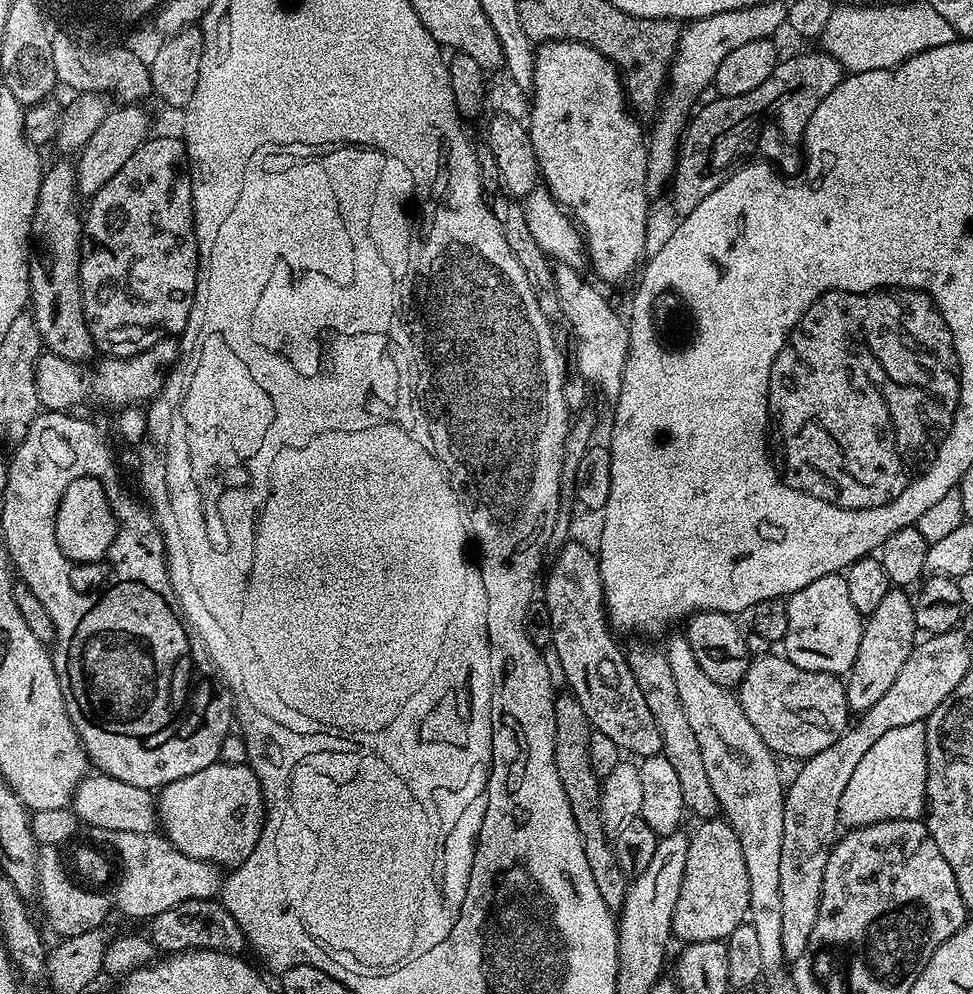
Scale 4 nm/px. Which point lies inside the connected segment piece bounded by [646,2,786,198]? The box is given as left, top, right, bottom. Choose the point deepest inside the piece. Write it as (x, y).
(703, 43)

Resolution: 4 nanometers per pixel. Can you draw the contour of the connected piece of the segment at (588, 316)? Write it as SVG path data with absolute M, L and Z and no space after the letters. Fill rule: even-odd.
M556 264L554 268L558 301L564 311L564 320L571 329L571 339L576 340L576 366L575 371L588 382L593 389L596 388L602 395L614 398L620 393L622 386L622 374L628 357L628 326L614 309L608 305L608 300L595 288L595 283L587 284L580 277L581 273L574 268L567 268L565 264Z

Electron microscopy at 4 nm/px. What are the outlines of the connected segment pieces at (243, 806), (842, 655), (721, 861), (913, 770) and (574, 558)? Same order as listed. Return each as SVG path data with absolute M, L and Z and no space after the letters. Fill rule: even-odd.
M217 762L206 766L206 770L198 770L198 774L190 774L186 778L178 778L178 782L170 782L159 789L156 810L159 827L173 846L190 858L210 862L221 870L231 870L246 862L264 829L262 786L247 763L230 765Z
M835 572L817 578L810 582L810 586L802 586L802 590L792 593L786 600L786 634L782 641L783 655L794 666L802 670L846 674L854 666L854 658L858 658L858 642L862 642L862 630L865 617L858 610L854 610L854 602L850 599L850 593L846 586L846 578L843 574Z
M708 818L691 833L686 854L686 874L682 882L682 890L678 894L678 906L674 906L672 919L673 937L684 944L694 942L710 942L711 940L727 941L728 935L740 924L745 923L750 902L750 878L746 872L746 858L742 858L742 842L738 842L738 834L723 818Z
M924 725L898 726L882 734L862 754L862 762L858 762L850 782L846 782L842 802L838 802L839 823L851 830L887 820L919 820L926 812L927 781L928 737Z
M567 542L554 556L548 577L547 572L543 577L542 599L546 610L550 610L550 648L556 651L564 680L572 687L571 695L581 704L591 727L613 740L621 753L632 758L661 755L664 739L660 728L654 722L654 714L650 714L650 706L646 706L646 697L630 670L625 649L615 640L604 610L597 553L584 544Z

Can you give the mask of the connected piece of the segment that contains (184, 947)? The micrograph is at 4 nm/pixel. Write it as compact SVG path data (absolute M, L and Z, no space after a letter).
M216 898L178 902L178 906L174 906L170 910L162 910L162 914L151 917L148 926L147 935L153 945L159 951L161 948L161 953L164 954L189 952L195 948L240 954L246 948L244 935L238 926L238 922L234 922L230 910L226 910L224 905Z

